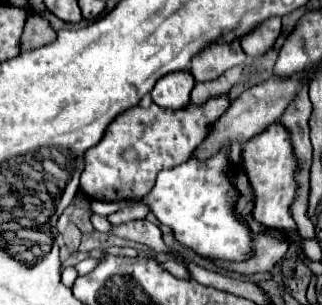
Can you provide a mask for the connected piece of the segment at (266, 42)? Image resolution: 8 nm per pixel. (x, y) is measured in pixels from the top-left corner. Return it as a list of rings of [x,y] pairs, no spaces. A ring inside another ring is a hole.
[[[279,16],[267,18],[259,26],[255,26],[253,32],[249,32],[241,38],[241,46],[247,56],[251,56],[251,58],[261,56],[273,46],[279,32],[281,32],[281,18]]]

